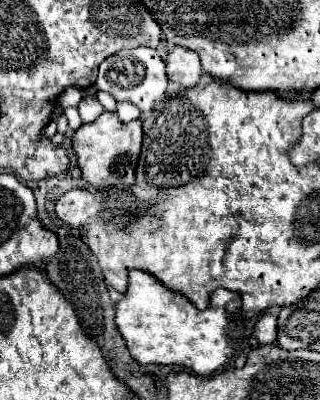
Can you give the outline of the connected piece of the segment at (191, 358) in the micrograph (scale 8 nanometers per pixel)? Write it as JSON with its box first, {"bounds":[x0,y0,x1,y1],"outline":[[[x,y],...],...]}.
{"bounds":[116,269,244,377],"outline":[[[136,269],[130,271],[128,291],[116,305],[116,325],[138,363],[182,365],[200,377],[212,375],[234,357],[236,343],[232,339],[230,323],[244,329],[242,295],[216,289],[210,293],[210,305],[204,311],[198,311],[186,299],[164,289],[152,275]]]}

